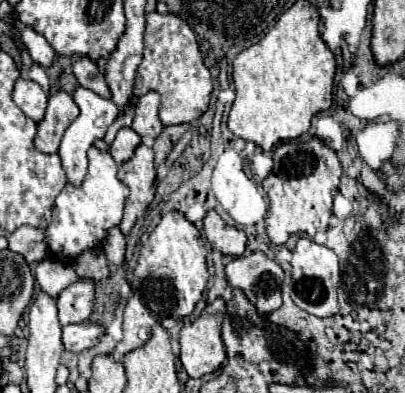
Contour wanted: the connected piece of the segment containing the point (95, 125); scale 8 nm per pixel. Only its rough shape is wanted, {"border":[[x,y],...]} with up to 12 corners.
{"border":[[79,87],[79,117],[61,139],[69,183],[87,173],[87,151],[119,115],[111,99]]}

